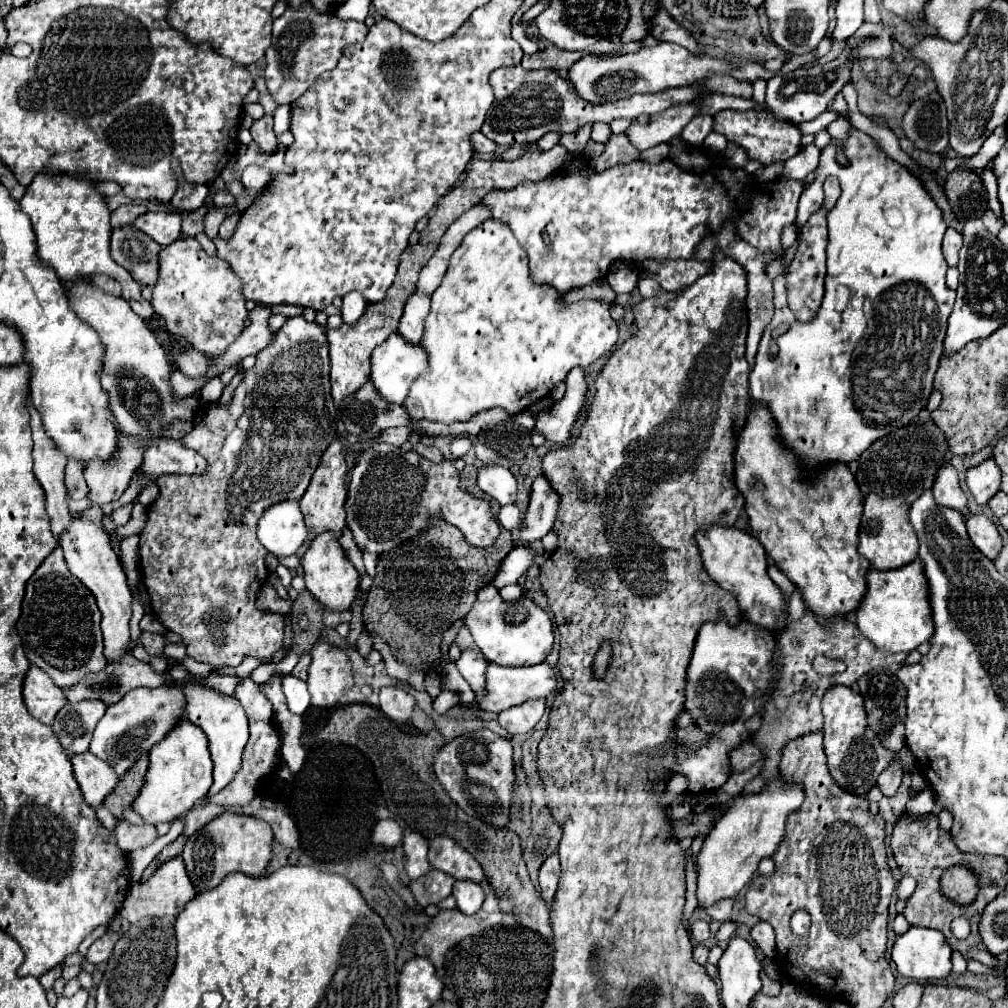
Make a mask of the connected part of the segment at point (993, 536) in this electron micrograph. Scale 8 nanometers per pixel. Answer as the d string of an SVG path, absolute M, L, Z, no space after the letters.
M973 514L973 516L969 516L967 532L969 532L969 538L973 540L973 544L979 548L979 552L995 562L1003 548L1003 540L1001 540L997 526L987 516Z

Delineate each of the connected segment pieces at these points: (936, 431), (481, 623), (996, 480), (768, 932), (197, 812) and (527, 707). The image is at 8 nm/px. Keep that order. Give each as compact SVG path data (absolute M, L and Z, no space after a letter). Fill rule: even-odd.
M915 418L909 426L873 442L873 446L861 454L859 468L855 472L857 484L865 496L859 552L873 568L893 570L917 558L919 542L913 526L909 524L909 508L925 490L933 488L937 470L947 460L947 452L949 444L945 432L935 424L935 420Z
M483 586L477 592L477 600L463 622L483 656L499 666L535 666L541 664L553 648L553 626L549 614L527 598L513 602L501 600L495 586Z
M989 458L983 464L967 470L965 484L971 490L977 504L987 504L993 498L993 494L999 490L1001 470L993 462L993 458Z
M763 922L763 924L757 924L755 928L751 928L751 938L765 957L774 959L777 956L775 932L770 924Z
M193 806L193 810L189 810L189 814L185 814L185 832L187 836L195 834L199 828L203 828L205 824L209 824L213 818L217 818L223 812L221 806Z
M537 698L499 712L497 720L509 734L525 734L533 730L533 726L541 720L543 712L545 712L545 700Z

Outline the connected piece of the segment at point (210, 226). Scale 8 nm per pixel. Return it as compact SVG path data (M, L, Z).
M211 208L211 210L205 214L205 222L203 222L205 228L203 228L203 232L205 232L211 240L215 240L221 222L223 222L225 216L231 214L233 210L235 210L235 208Z

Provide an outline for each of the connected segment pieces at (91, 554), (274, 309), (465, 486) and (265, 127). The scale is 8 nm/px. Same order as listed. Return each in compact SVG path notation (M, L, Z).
M71 514L69 528L59 536L59 546L65 552L67 568L73 576L77 576L97 598L97 606L103 614L101 630L105 638L105 658L117 660L119 656L127 654L129 644L129 618L131 618L131 590L127 588L127 576L121 568L119 558L115 556L109 534L103 530L103 526L83 520L77 514Z
M286 304L275 305L271 307L271 313L273 315L281 314L286 317L300 316L303 314L303 311L304 309L301 308L300 306L293 306L293 305L286 305Z
M465 466L461 470L461 476L459 476L459 486L463 492L475 496L475 498L489 498L485 492L477 490L477 468L475 466Z
M265 114L263 118L255 120L251 126L251 136L263 154L273 154L279 150L279 140L273 132L273 114Z

